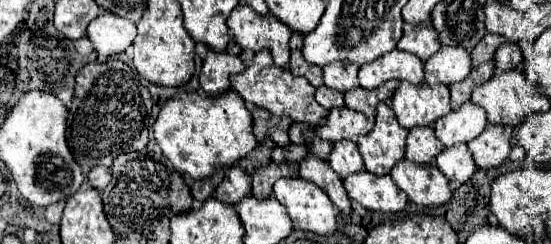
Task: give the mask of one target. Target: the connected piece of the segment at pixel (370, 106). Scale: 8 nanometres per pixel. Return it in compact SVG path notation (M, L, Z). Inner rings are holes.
M384 85L384 87L376 89L376 91L364 91L362 87L358 87L358 89L354 89L354 91L348 91L348 93L344 95L346 107L348 107L348 109L354 109L354 111L360 111L360 113L366 115L366 117L374 117L376 105L382 101L382 93L384 93L384 97L390 95L390 93L386 91L386 87L388 87L388 85Z

